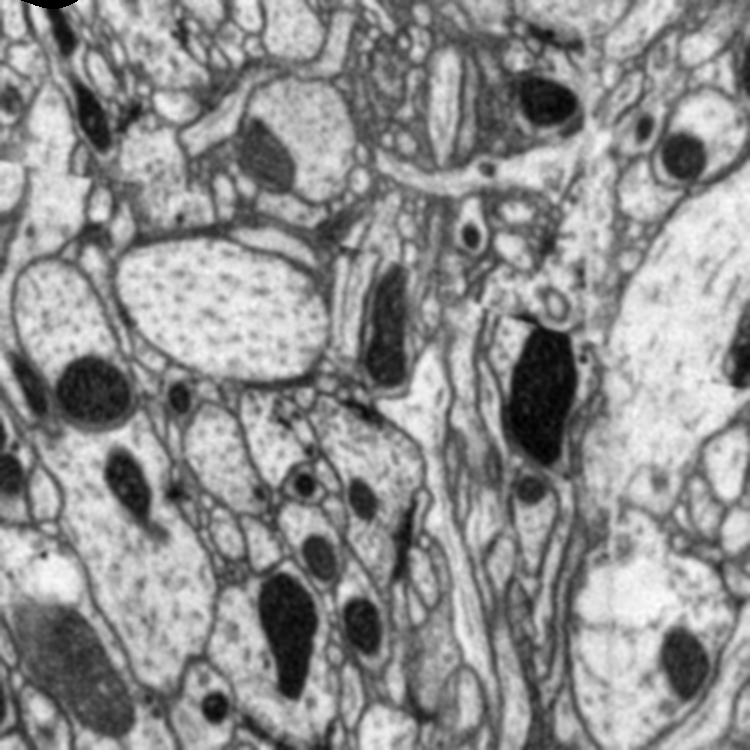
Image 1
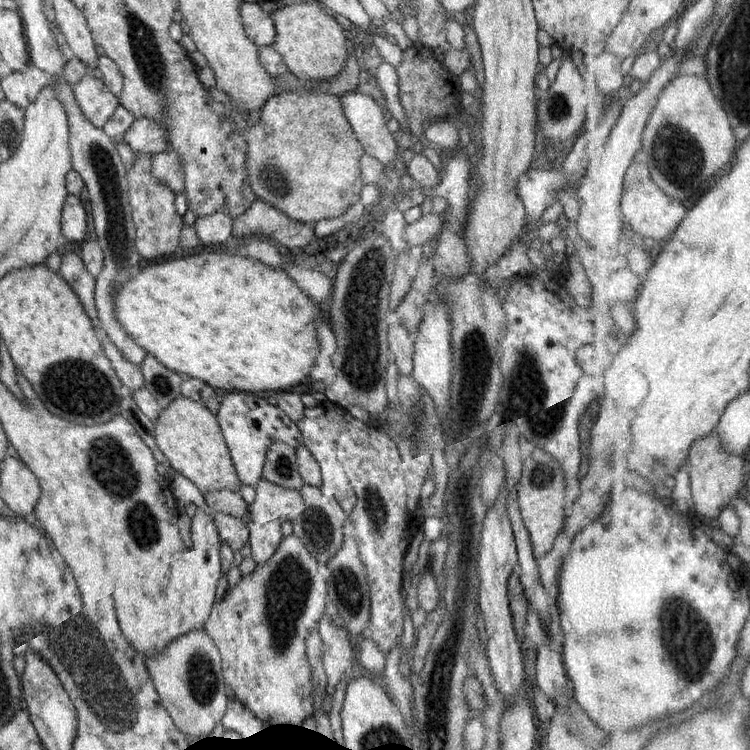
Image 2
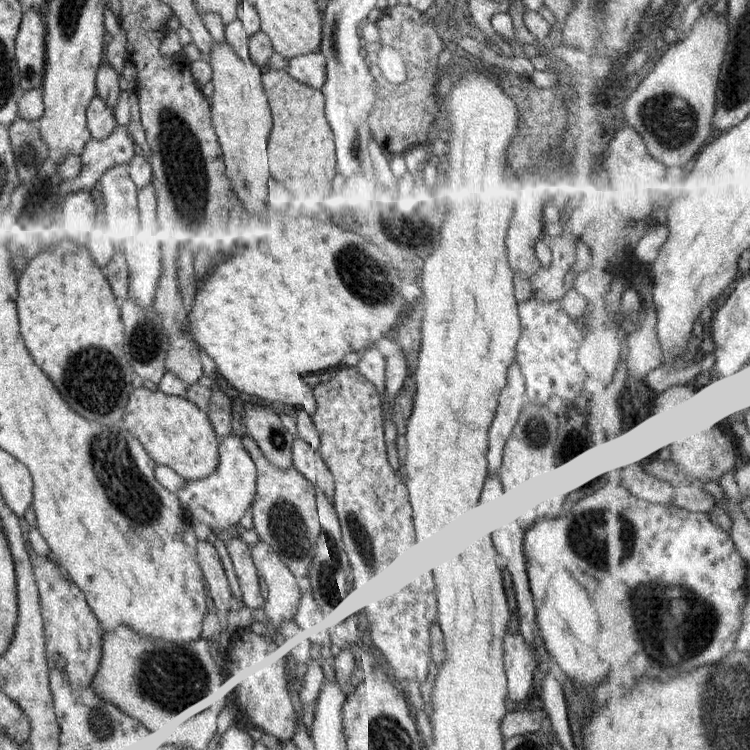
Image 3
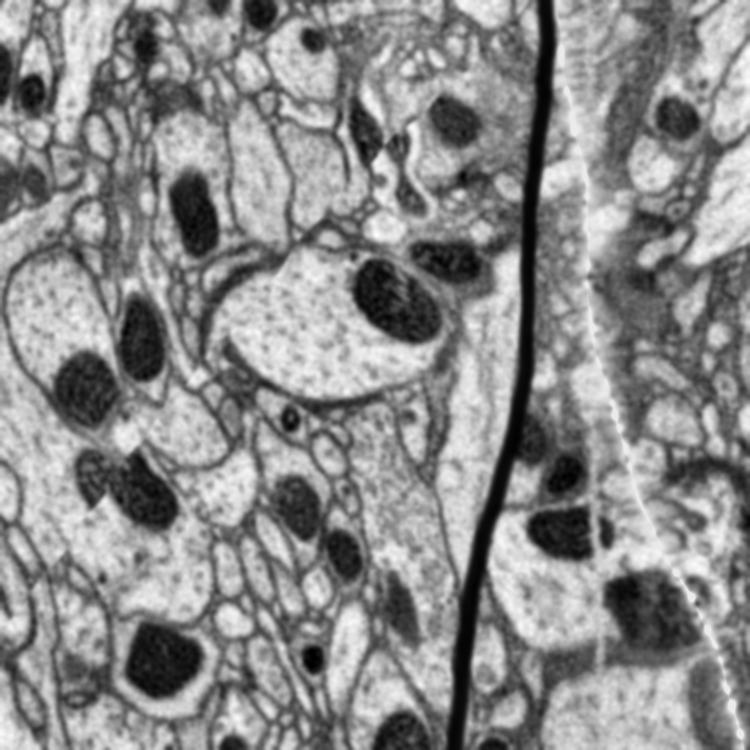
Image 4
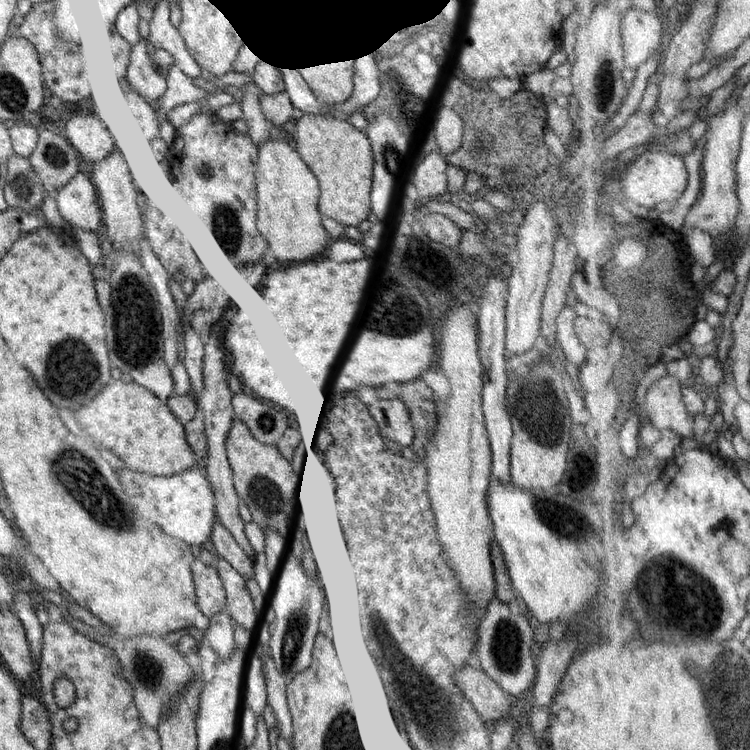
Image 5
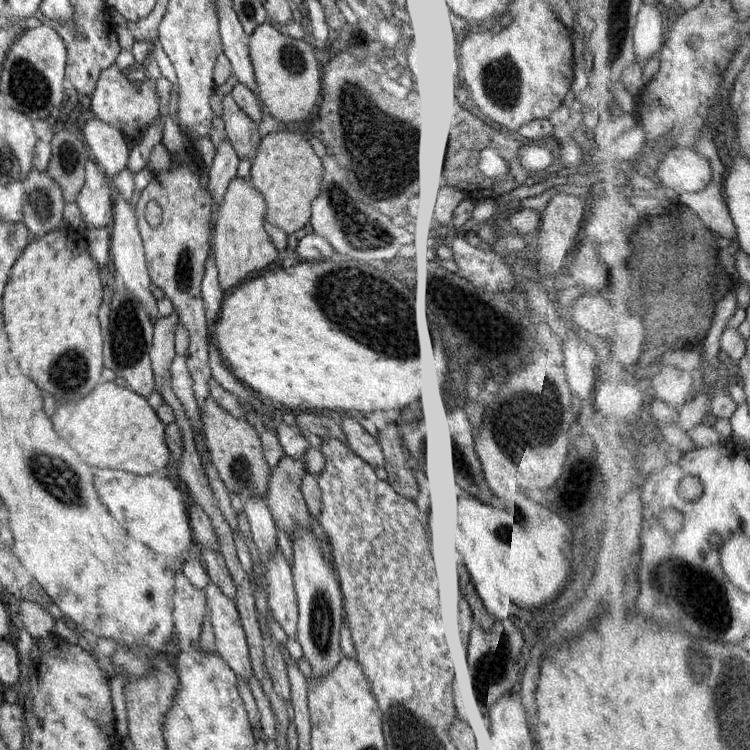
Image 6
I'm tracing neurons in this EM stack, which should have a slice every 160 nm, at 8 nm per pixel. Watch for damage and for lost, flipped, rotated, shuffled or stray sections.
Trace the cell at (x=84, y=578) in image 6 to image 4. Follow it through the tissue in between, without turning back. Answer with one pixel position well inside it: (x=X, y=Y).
(x=147, y=553)

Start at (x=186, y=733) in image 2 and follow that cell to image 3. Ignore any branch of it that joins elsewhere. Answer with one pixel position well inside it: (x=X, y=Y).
(x=172, y=690)

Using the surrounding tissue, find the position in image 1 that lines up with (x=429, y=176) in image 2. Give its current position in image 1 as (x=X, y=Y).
(x=416, y=167)

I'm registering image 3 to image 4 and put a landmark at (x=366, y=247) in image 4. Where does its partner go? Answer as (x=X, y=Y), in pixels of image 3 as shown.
(x=345, y=221)

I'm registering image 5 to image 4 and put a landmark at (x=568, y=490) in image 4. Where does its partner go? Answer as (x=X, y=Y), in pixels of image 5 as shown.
(x=584, y=478)

